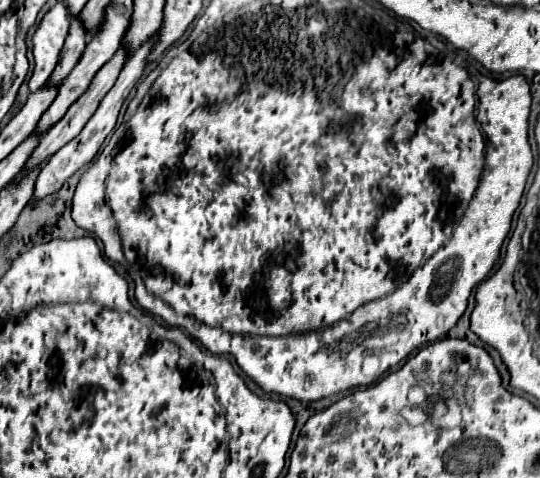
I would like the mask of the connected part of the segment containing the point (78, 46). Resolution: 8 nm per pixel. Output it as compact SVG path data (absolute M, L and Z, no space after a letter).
M72 17L72 27L70 27L70 33L68 33L66 43L64 43L64 47L62 47L58 67L52 71L52 75L50 75L50 79L46 81L46 85L60 87L62 81L70 75L70 71L72 71L74 65L78 63L78 59L82 57L84 47L86 47L86 33L82 31L82 25L78 23L78 17Z

